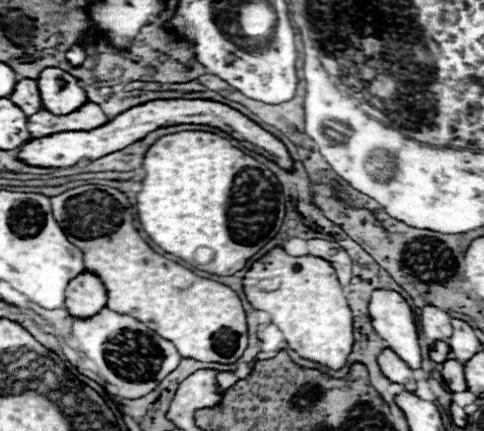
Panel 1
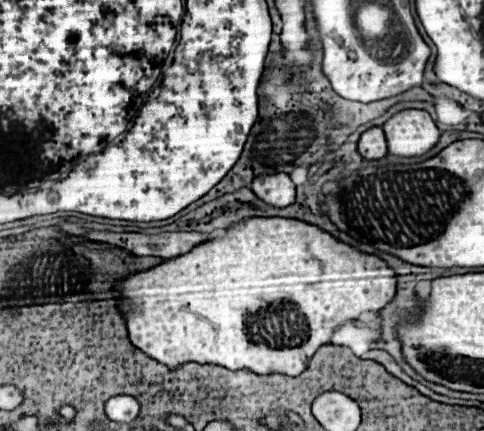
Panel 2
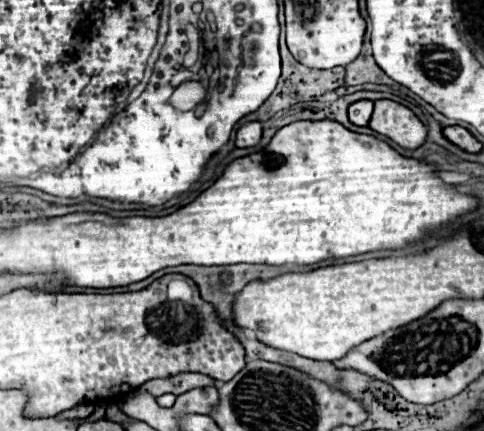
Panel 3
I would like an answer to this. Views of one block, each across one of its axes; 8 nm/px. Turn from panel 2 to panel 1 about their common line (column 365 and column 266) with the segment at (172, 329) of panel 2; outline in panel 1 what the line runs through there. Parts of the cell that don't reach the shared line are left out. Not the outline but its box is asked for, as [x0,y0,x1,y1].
[242,246,354,370]

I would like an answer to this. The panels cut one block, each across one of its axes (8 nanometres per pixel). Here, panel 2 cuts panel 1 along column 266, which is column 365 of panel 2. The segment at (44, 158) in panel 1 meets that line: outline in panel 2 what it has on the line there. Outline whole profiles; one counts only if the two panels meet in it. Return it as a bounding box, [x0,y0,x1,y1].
[358,128,388,160]

